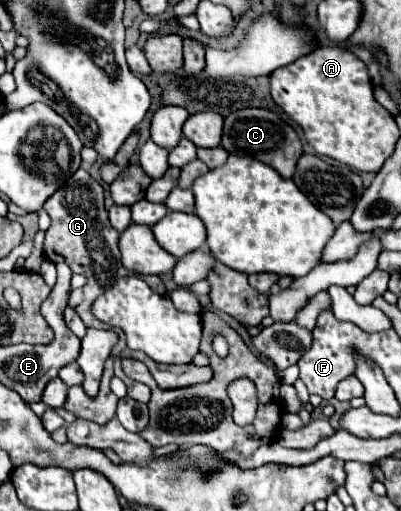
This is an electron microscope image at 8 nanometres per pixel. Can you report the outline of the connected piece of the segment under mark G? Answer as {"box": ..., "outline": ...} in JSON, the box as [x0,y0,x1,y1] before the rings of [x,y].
{"box":[45,168,135,352],"outline":[[[79,168],[57,192],[45,202],[45,210],[51,216],[51,228],[45,234],[45,258],[51,262],[65,262],[71,272],[79,272],[87,276],[87,286],[81,290],[71,290],[69,306],[81,316],[87,328],[99,328],[99,330],[113,330],[119,337],[117,344],[113,346],[113,352],[121,352],[126,348],[126,338],[124,332],[109,324],[101,324],[93,314],[89,312],[93,300],[105,292],[105,288],[111,288],[117,278],[135,274],[129,272],[121,264],[117,240],[119,232],[111,228],[107,210],[103,206],[103,188],[99,182],[95,182],[87,170]]]}

